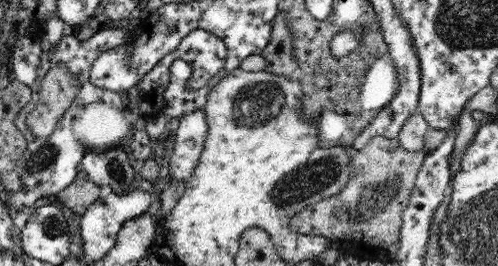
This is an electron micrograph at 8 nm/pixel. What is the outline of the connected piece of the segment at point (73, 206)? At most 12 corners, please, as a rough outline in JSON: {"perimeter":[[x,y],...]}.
{"perimeter":[[87,171],[58,193],[71,213],[83,214],[101,187]]}

